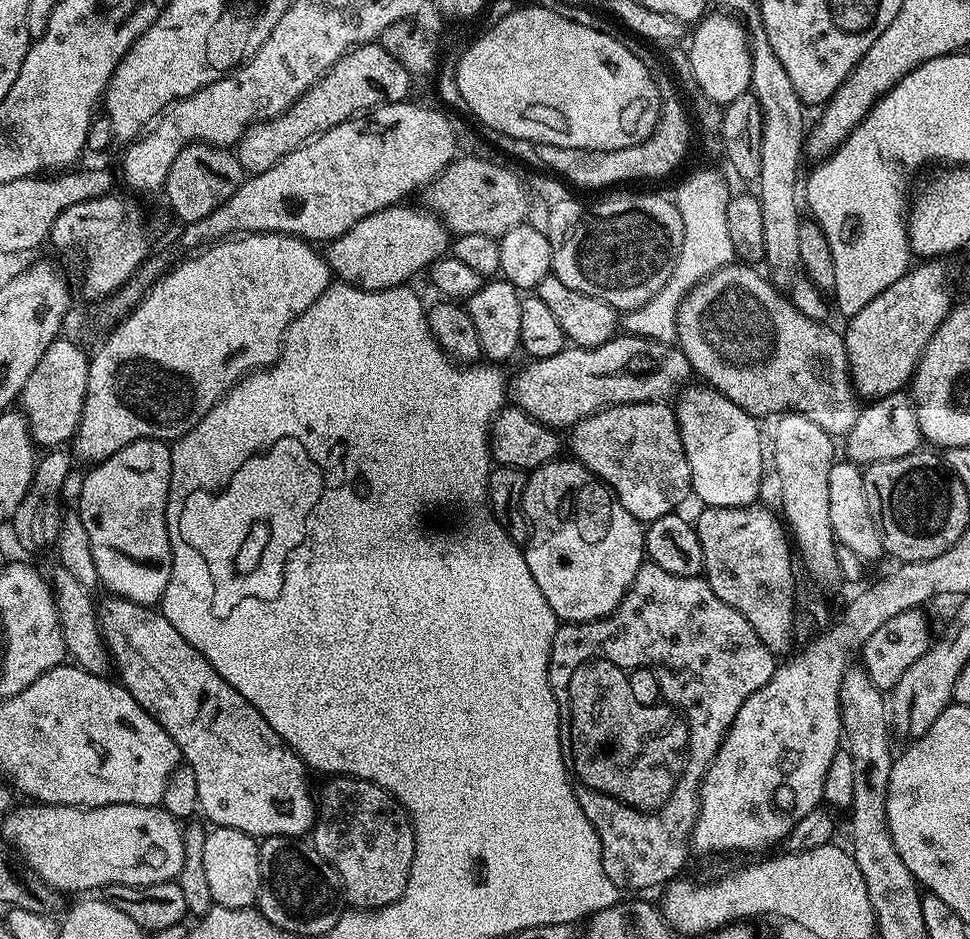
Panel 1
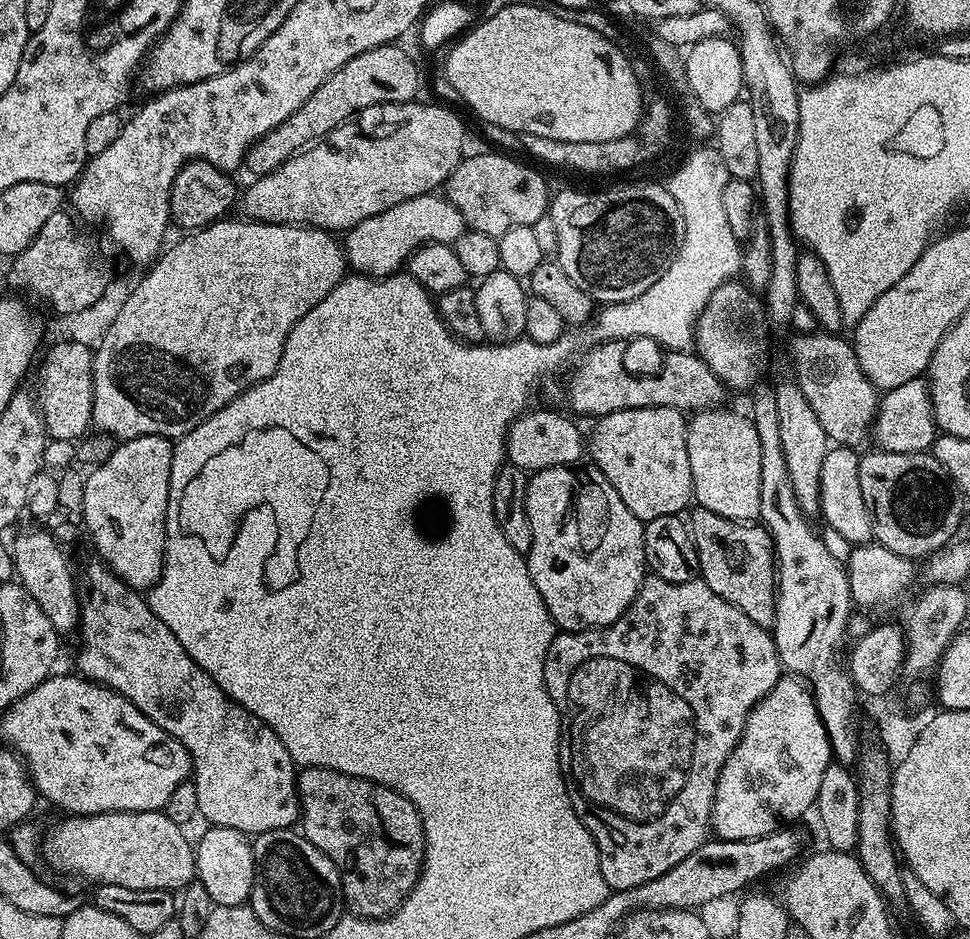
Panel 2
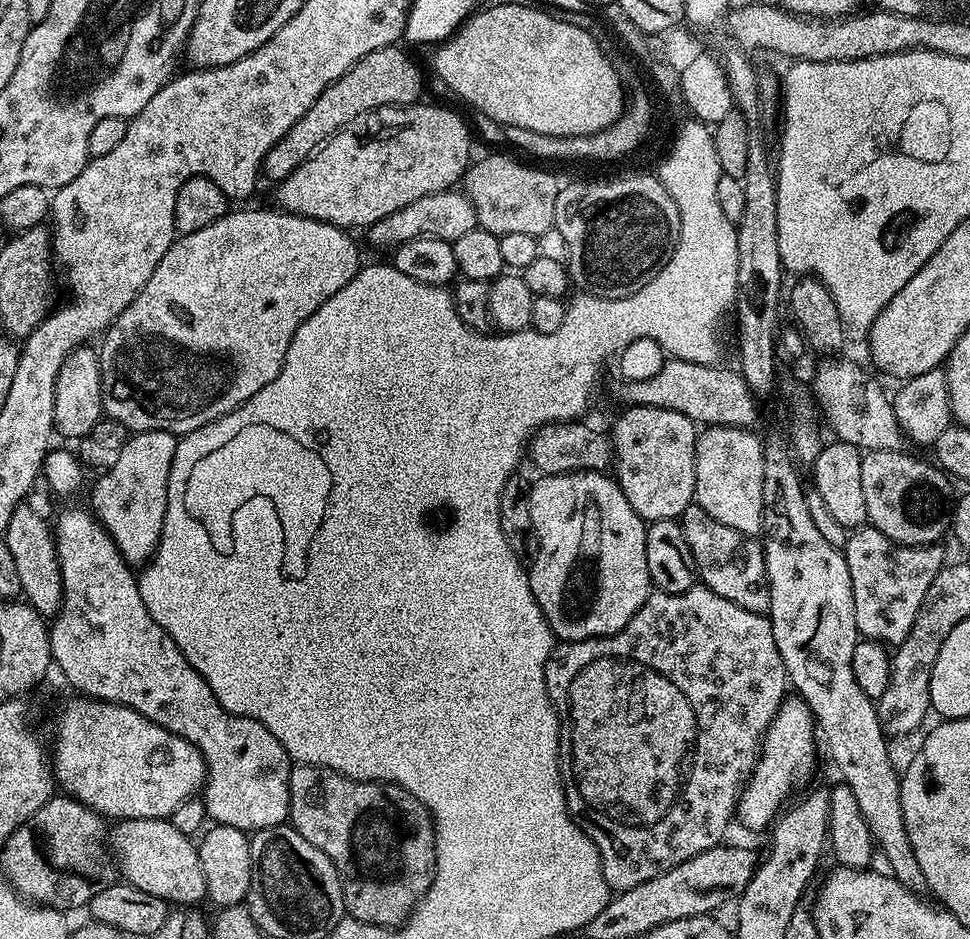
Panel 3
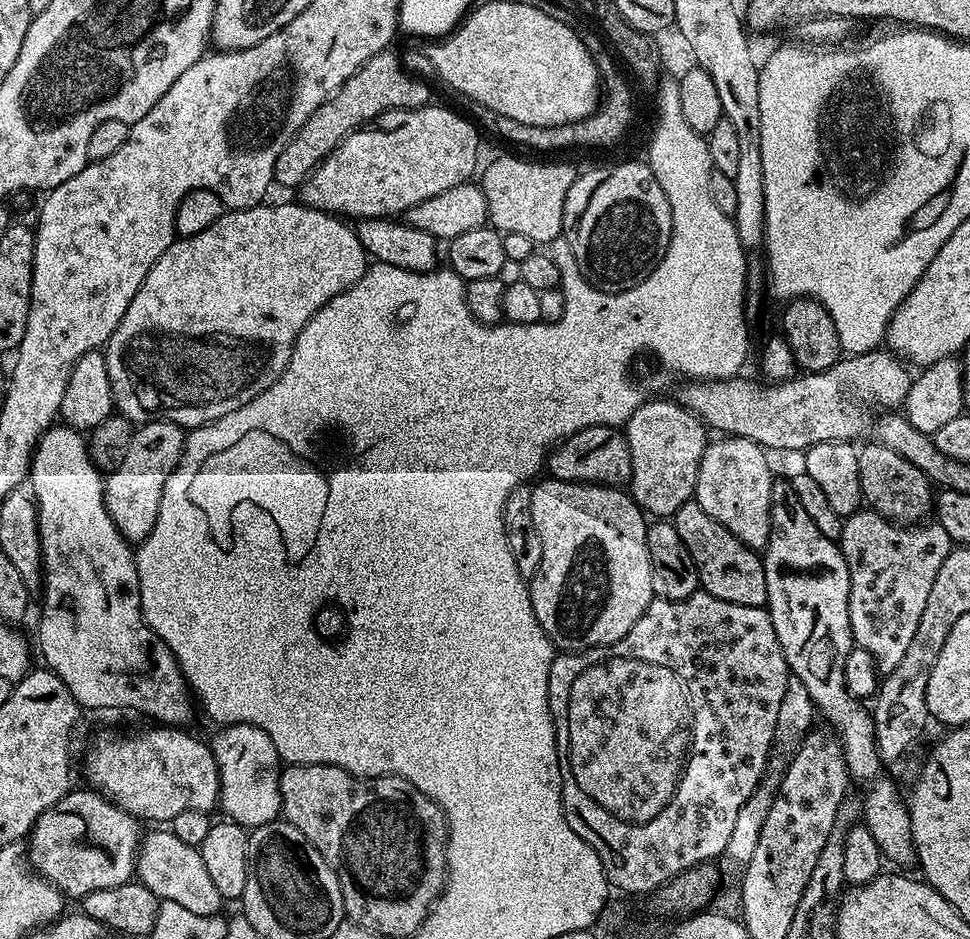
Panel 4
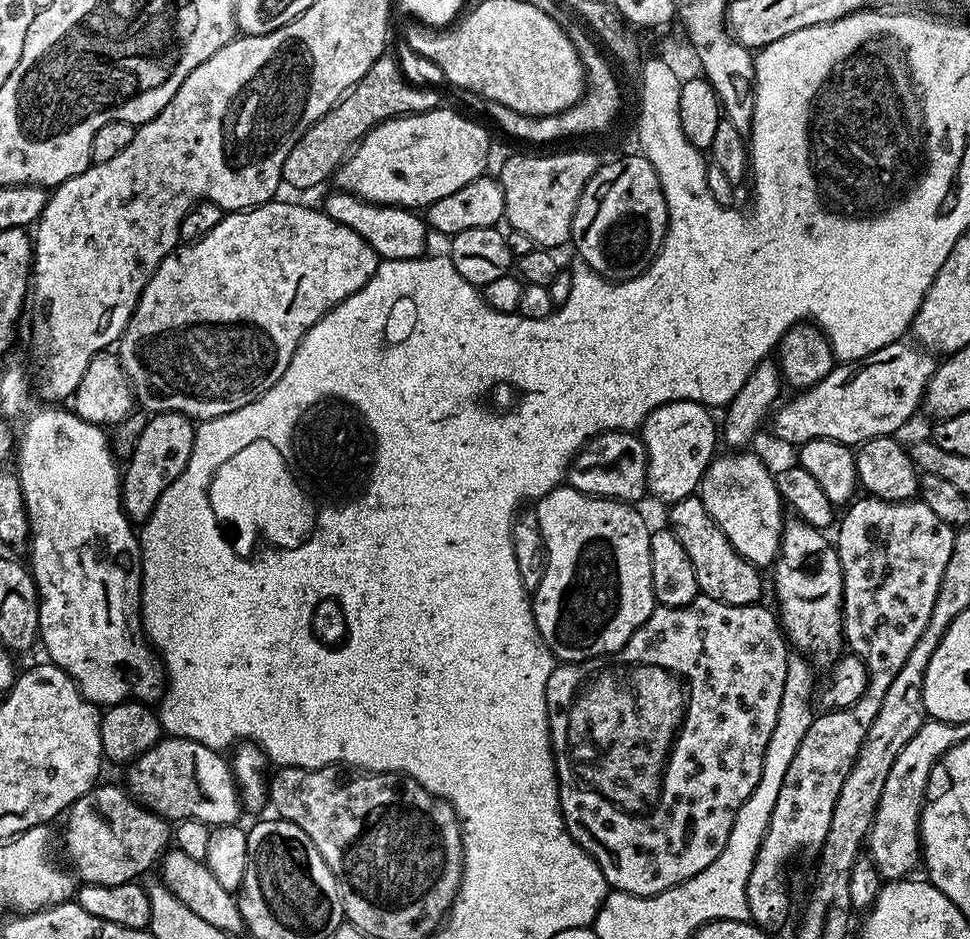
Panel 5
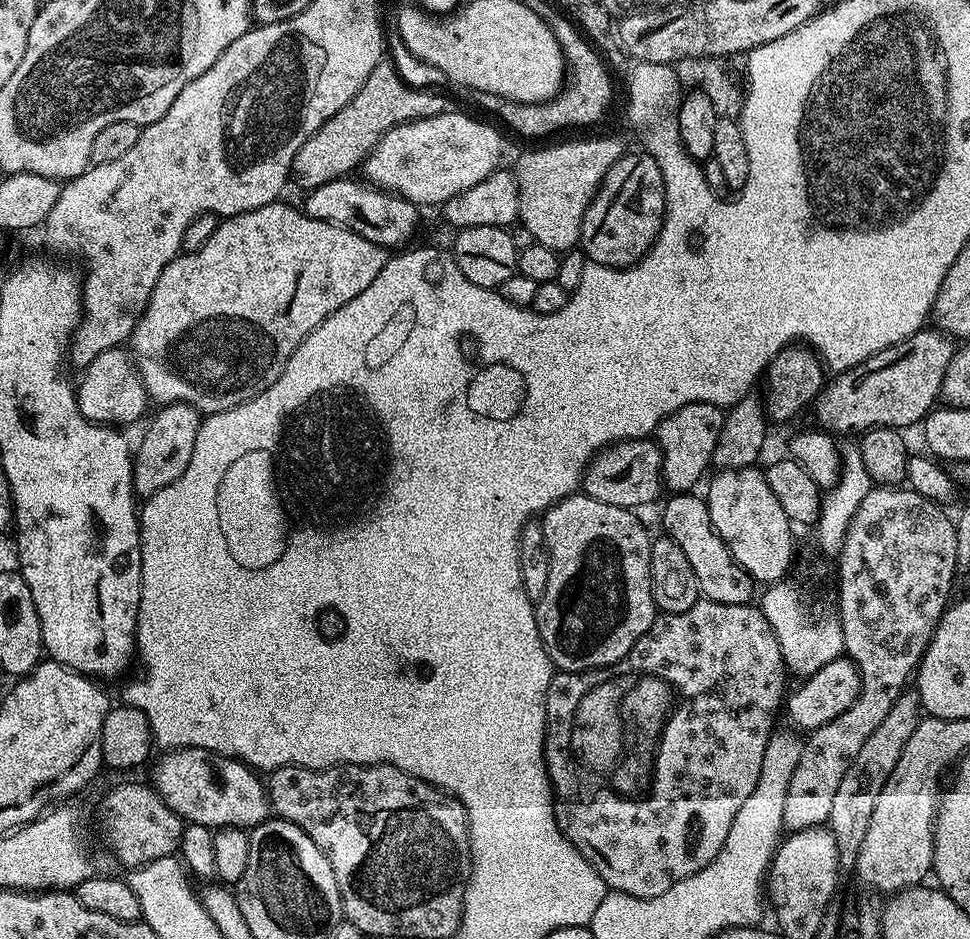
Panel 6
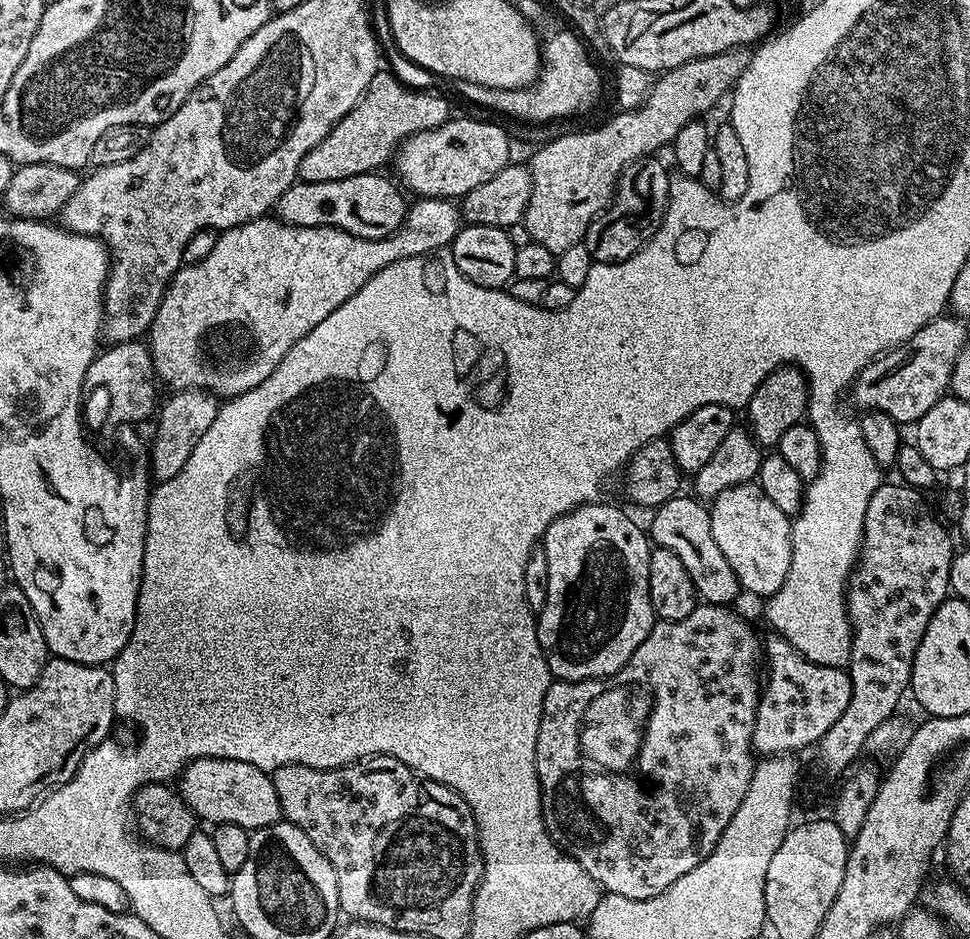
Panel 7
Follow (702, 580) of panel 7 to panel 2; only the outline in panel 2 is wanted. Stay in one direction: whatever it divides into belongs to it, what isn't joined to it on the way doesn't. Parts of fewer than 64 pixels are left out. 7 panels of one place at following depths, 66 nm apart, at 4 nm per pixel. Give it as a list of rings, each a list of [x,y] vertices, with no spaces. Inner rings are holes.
[[[691,509],[690,531],[698,554],[700,576],[730,606],[742,610],[750,622],[771,629],[776,623],[776,550],[768,529],[756,522],[727,520],[714,510]]]

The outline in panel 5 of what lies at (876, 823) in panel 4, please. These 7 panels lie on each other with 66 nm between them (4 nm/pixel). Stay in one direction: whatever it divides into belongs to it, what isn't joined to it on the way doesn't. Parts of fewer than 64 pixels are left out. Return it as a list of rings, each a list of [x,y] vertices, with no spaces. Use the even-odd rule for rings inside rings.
[[[785,519],[784,533],[780,535],[780,553],[776,556],[771,572],[773,571],[772,584],[776,587],[776,600],[780,603],[778,619],[791,647],[811,658],[817,665],[820,663],[828,666],[841,655],[844,644],[844,583],[835,543],[824,536],[826,535],[821,529],[802,519]]]

